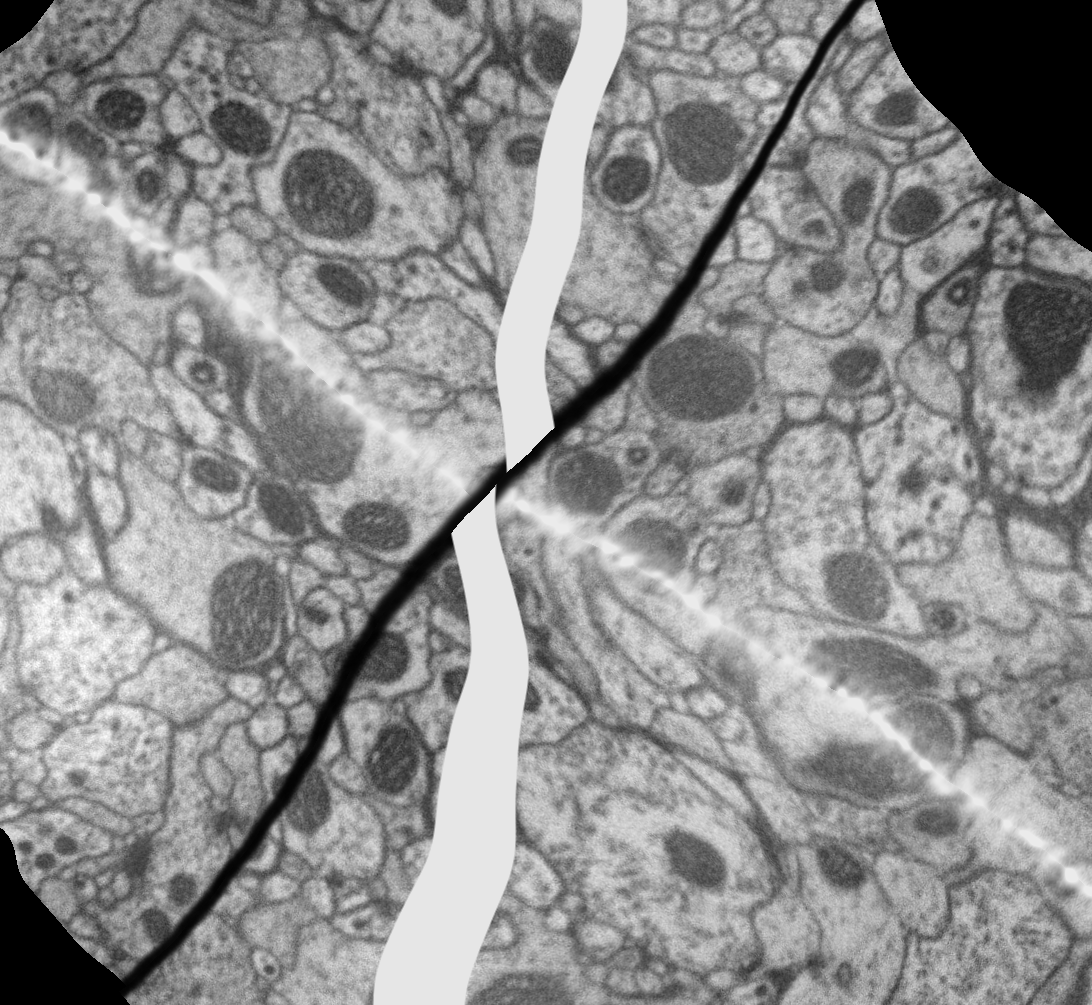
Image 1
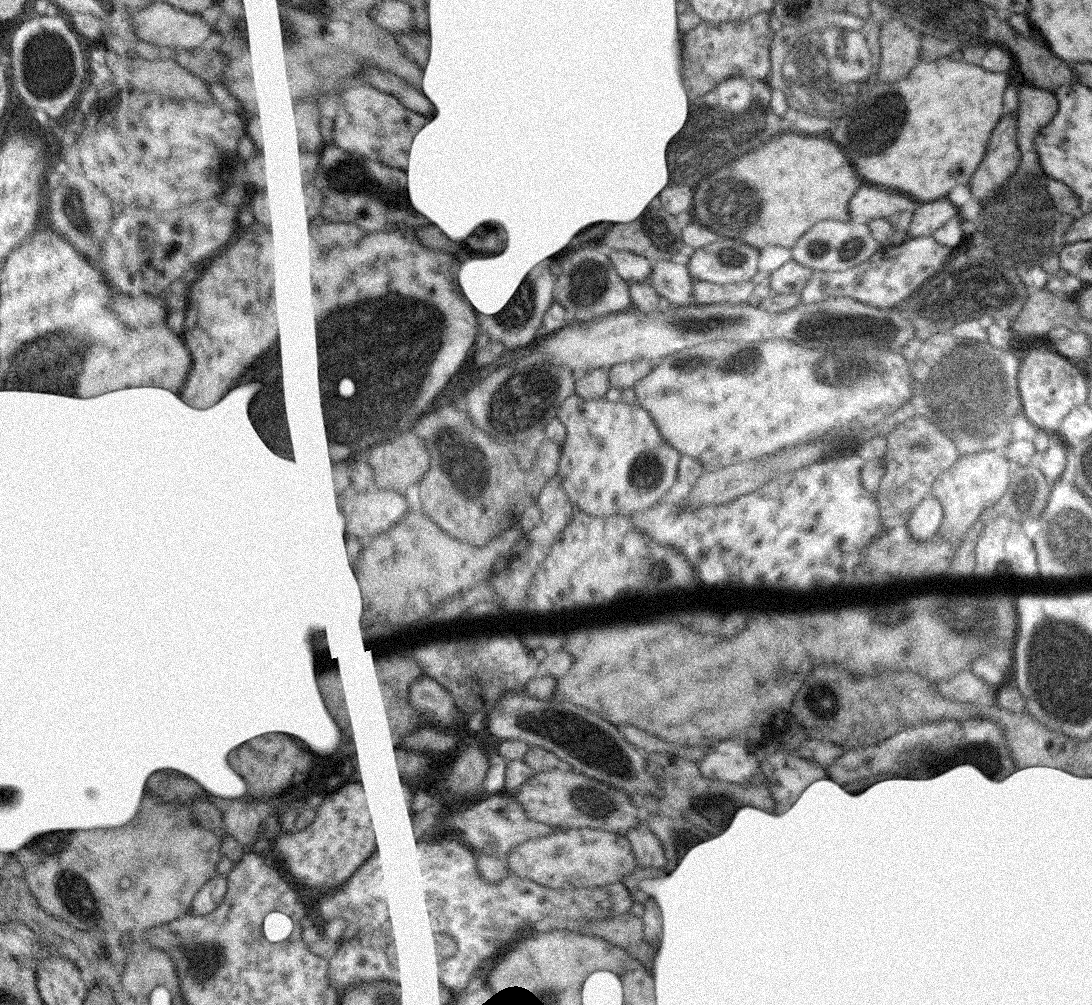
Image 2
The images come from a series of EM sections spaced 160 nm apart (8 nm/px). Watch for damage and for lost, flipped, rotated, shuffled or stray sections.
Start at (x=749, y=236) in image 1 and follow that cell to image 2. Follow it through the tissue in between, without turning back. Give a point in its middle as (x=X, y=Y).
(x=732, y=762)

